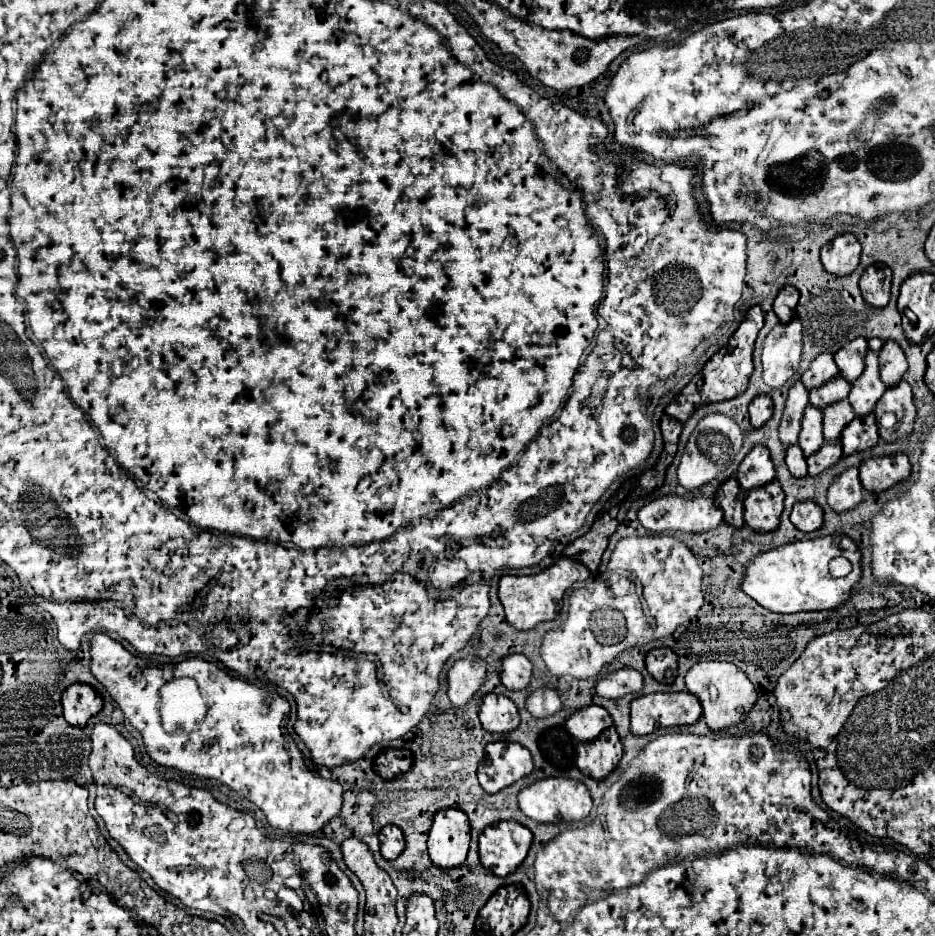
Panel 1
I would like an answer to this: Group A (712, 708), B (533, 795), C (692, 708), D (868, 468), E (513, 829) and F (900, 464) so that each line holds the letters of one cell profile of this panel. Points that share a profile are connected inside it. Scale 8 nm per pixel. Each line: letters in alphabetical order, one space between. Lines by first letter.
A
B
C
D F
E

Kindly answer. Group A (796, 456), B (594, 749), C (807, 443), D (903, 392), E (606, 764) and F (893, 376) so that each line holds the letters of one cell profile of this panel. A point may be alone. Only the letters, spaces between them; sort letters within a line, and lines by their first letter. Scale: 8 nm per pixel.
A
B E
C
D
F

